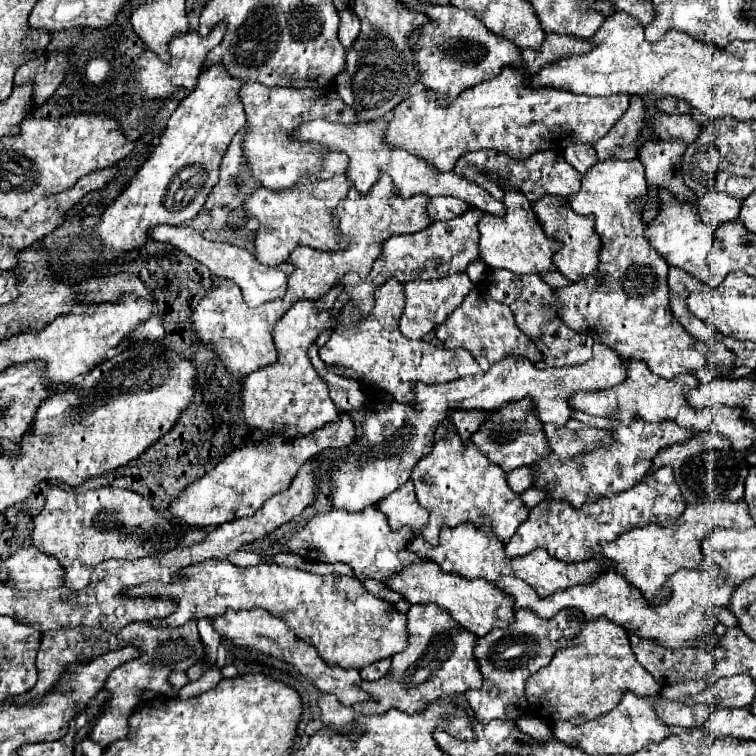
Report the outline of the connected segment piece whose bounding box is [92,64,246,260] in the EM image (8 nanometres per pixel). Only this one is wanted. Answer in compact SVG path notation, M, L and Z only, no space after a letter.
M222 64L210 66L200 74L196 88L178 102L160 136L160 144L94 226L92 242L106 260L144 246L148 226L158 226L160 222L182 224L200 212L218 182L218 166L230 140L246 124L246 114L238 100L240 86L242 82L234 80Z

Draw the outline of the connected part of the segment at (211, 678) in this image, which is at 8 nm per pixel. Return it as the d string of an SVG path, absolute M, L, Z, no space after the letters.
M208 668L208 670L202 674L202 692L214 688L220 680L222 680L222 672L220 672L218 668Z

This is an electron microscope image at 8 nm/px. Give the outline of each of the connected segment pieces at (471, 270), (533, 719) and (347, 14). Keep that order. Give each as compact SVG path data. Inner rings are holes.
M478 259L468 266L466 273L468 274L470 280L474 284L477 284L482 281L479 279L483 278L485 269L487 270L486 264L484 264L481 260Z
M522 716L516 720L518 730L522 730L524 734L528 734L530 738L538 740L538 742L548 742L554 738L550 726L540 718L540 716Z
M350 8L342 10L340 12L340 32L338 32L340 42L346 48L352 48L358 34L360 34L360 18L358 18L358 14L354 10L350 10Z

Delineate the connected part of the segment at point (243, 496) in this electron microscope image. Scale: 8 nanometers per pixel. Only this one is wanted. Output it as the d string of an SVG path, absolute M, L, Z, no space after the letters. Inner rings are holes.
M342 414L338 422L324 426L324 430L314 430L304 438L296 438L294 442L284 442L280 436L270 436L260 444L246 444L230 452L218 466L214 466L208 474L188 484L168 506L168 516L176 520L184 520L184 524L192 528L208 528L220 526L224 522L232 522L236 518L252 516L266 500L274 494L284 492L298 470L324 448L342 448L354 442L356 430L352 418Z

